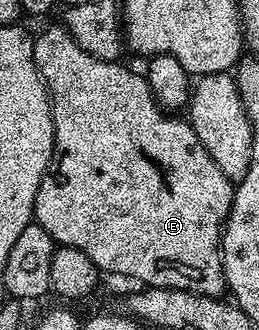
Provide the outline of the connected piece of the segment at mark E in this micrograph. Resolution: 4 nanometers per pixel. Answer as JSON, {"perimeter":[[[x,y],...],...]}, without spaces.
{"perimeter":[[[64,26],[36,33],[33,42],[33,61],[45,89],[49,92],[49,102],[53,106],[53,157],[49,160],[49,168],[43,174],[39,190],[35,194],[33,207],[35,223],[43,226],[43,230],[47,230],[47,234],[51,234],[51,238],[60,247],[83,250],[83,254],[87,254],[87,258],[91,258],[91,262],[95,262],[95,266],[102,273],[114,272],[117,276],[130,276],[131,279],[138,280],[136,282],[138,285],[150,288],[178,288],[204,296],[224,297],[227,289],[221,261],[221,231],[225,228],[225,219],[228,218],[233,205],[235,184],[227,178],[227,174],[223,174],[223,170],[219,170],[219,166],[215,166],[211,154],[203,150],[203,142],[195,138],[195,130],[188,119],[181,117],[180,120],[177,117],[180,115],[170,114],[162,108],[149,88],[148,79],[142,73],[140,76],[139,73],[124,68],[124,63],[100,60],[87,54],[87,50],[83,50],[83,46],[79,46],[79,42],[71,38],[71,34]]]}

